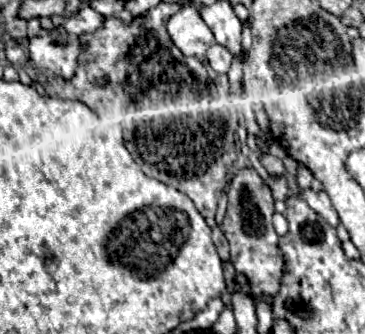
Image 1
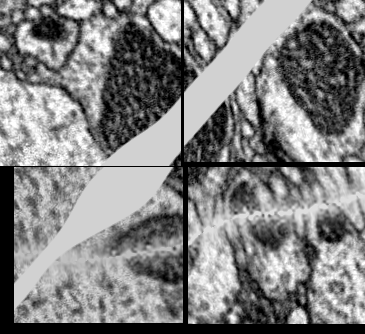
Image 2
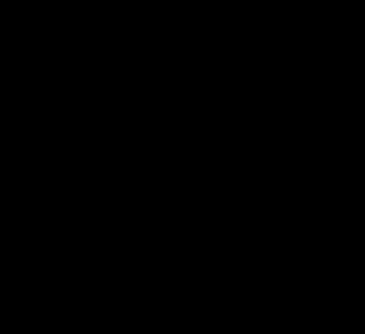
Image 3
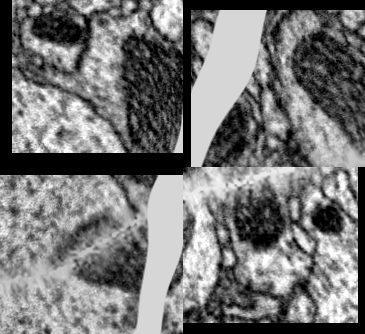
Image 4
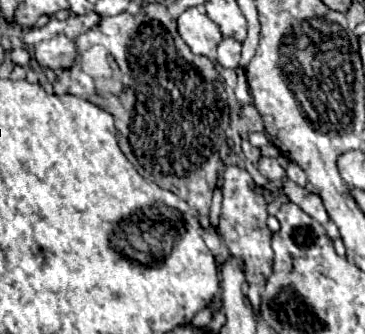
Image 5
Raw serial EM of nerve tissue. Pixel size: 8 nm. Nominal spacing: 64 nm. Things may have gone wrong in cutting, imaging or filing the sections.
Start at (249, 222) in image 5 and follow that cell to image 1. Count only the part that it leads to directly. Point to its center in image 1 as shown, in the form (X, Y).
(248, 226)

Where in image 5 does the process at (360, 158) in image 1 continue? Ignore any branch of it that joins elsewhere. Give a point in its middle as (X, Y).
(355, 168)

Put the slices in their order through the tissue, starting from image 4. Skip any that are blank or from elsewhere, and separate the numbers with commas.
4, 2, 1, 5

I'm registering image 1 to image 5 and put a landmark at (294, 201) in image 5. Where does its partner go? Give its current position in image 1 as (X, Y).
(301, 200)

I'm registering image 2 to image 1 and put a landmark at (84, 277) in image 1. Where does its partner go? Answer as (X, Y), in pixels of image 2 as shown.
(108, 269)

